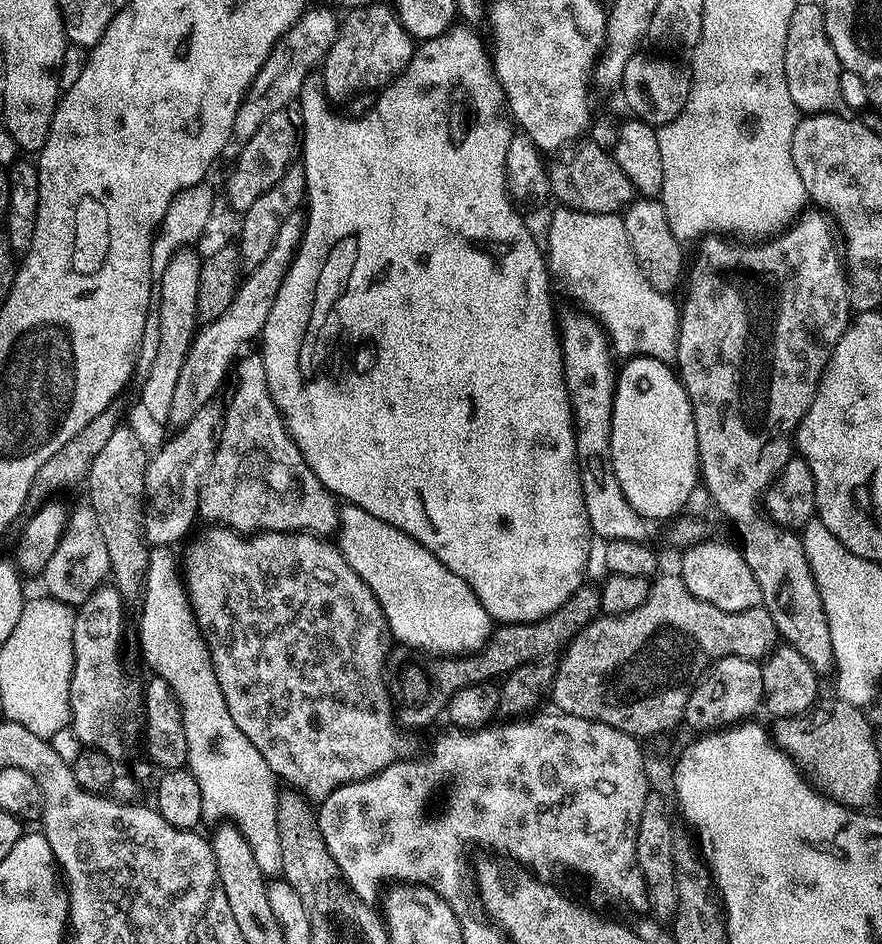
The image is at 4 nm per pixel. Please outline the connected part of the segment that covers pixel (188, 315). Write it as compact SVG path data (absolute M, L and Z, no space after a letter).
M184 247L171 258L165 272L158 279L158 320L159 323L159 345L158 354L155 355L150 372L143 376L140 388L140 404L144 412L156 424L167 425L170 421L170 398L174 398L174 385L178 383L178 374L182 370L182 362L190 350L192 340L198 331L198 323L201 319L198 310L198 274L202 263L201 253L194 252L189 247Z

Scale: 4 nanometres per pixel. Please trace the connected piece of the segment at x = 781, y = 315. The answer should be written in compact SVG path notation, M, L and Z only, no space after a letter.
M801 211L783 231L768 238L773 238L773 240L768 240L765 244L731 244L728 241L731 239L725 238L720 234L705 235L697 243L701 244L696 248L696 257L693 260L691 257L690 263L686 268L686 283L683 285L683 288L685 287L684 301L681 299L678 304L680 325L678 326L678 336L676 338L674 368L679 375L680 381L683 382L686 394L692 403L702 487L710 494L715 511L717 513L720 511L736 527L736 532L740 535L738 547L746 558L746 566L750 566L750 574L754 574L754 578L758 578L758 590L762 590L763 607L768 609L770 618L774 618L774 626L776 627L779 639L798 650L806 658L806 662L810 662L810 666L816 673L824 674L824 672L831 673L834 668L834 642L830 642L830 626L826 618L826 610L822 606L820 591L806 556L804 541L793 529L784 528L783 525L776 523L768 515L764 501L772 484L775 483L776 477L784 471L784 468L794 455L796 428L810 410L820 385L820 379L824 377L824 368L832 357L834 346L840 341L842 334L848 329L848 325L854 316L852 294L848 287L848 273L845 261L842 259L841 249L838 247L838 236L834 231L833 221L823 211L808 211Z

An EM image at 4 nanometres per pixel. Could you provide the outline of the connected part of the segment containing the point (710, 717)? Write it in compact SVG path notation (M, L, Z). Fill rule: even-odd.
M727 656L715 661L701 676L700 683L692 691L684 707L683 723L697 728L695 731L703 734L755 717L752 715L758 710L761 711L763 703L764 691L760 664L741 656Z

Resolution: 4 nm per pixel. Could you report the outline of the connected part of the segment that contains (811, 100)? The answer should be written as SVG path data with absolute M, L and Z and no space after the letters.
M797 3L794 14L790 14L790 30L786 30L786 54L784 55L786 86L790 89L790 98L802 114L822 112L839 113L844 104L844 84L840 81L842 69L834 46L826 34L824 10L819 3Z

